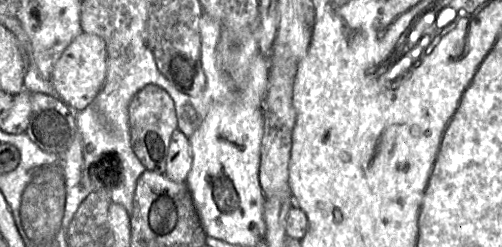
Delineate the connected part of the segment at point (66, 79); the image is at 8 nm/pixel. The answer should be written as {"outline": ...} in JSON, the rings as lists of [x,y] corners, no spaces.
{"outline":[[[81,32],[63,51],[53,68],[50,81],[59,97],[76,112],[84,110],[103,88],[107,76],[107,49],[104,40]]]}

